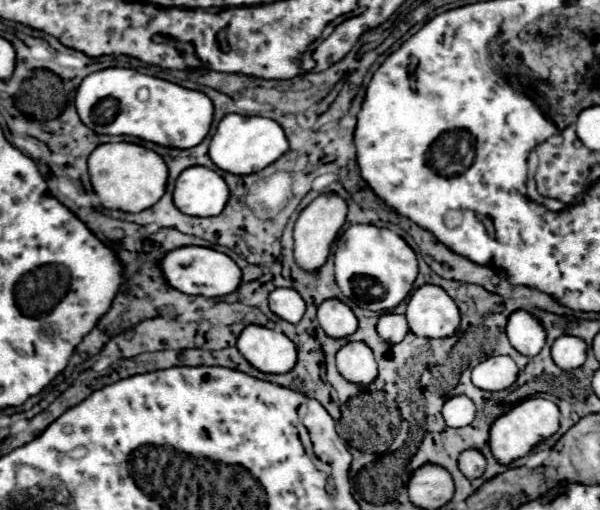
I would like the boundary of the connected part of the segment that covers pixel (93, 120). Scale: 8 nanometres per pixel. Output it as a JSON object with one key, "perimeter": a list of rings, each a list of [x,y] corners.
{"perimeter":[[[106,68],[86,76],[76,92],[76,110],[80,120],[96,134],[136,136],[168,148],[200,144],[208,136],[214,118],[212,100],[204,92],[188,90],[132,68]]]}

